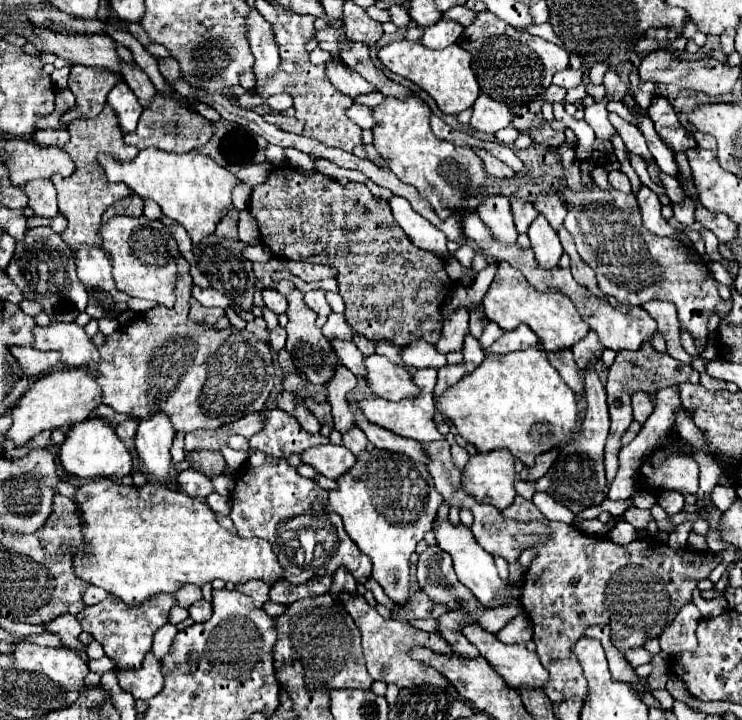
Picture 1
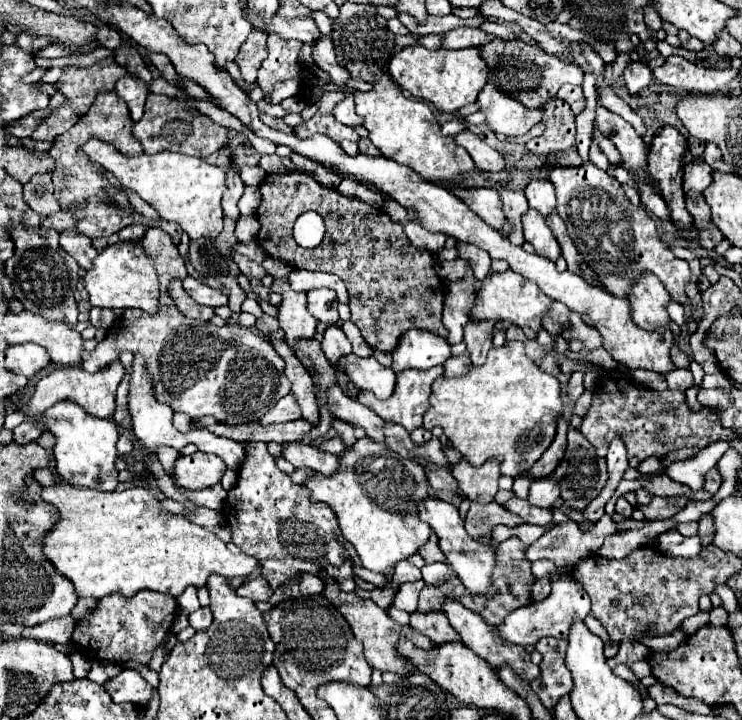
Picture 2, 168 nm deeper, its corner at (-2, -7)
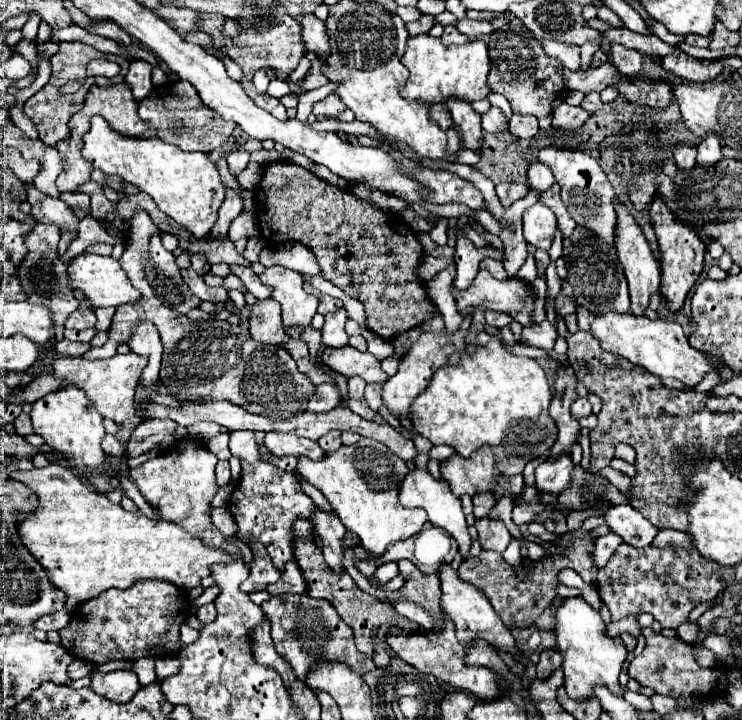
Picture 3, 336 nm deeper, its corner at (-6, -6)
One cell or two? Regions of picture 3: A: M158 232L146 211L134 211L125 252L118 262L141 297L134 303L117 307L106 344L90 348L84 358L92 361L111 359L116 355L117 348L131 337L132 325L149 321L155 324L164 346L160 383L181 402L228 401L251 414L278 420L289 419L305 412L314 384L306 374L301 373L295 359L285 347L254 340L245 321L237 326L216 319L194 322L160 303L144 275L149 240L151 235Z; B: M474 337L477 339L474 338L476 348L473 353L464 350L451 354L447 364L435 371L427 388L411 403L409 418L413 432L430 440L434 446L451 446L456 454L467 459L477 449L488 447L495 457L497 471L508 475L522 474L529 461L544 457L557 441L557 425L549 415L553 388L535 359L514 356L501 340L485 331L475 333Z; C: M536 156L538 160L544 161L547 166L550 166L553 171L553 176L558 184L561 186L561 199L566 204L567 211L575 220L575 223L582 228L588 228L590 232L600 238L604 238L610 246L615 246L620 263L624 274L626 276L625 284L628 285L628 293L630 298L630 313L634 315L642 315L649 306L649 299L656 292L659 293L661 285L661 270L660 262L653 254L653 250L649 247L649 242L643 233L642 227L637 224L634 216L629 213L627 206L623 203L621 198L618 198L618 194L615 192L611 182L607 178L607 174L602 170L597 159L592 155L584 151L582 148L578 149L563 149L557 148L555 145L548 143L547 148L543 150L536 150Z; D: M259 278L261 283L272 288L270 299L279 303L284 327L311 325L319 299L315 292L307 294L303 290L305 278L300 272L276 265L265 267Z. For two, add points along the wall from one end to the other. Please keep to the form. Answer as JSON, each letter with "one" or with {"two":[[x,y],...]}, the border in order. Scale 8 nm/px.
{"A":"one","B":"one","C":{"two":[[617,196],[612,201],[615,213],[614,244]]},"D":"one"}

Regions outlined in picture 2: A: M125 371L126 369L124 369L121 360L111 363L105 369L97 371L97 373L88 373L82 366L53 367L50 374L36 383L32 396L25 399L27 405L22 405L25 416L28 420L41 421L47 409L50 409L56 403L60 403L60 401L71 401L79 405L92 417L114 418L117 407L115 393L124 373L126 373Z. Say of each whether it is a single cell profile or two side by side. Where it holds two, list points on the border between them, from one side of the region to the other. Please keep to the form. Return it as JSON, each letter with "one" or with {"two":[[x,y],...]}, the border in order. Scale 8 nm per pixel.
{"A":"one"}

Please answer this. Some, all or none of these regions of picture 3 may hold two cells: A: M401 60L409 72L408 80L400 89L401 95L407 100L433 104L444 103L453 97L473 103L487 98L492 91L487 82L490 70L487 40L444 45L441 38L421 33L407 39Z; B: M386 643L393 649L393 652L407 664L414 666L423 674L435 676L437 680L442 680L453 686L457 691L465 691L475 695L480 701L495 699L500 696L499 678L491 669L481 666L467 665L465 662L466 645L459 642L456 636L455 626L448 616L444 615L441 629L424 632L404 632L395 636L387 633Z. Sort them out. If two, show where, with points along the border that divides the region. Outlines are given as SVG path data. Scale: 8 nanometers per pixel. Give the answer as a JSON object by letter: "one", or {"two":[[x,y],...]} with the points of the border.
{"A":"one","B":"one"}

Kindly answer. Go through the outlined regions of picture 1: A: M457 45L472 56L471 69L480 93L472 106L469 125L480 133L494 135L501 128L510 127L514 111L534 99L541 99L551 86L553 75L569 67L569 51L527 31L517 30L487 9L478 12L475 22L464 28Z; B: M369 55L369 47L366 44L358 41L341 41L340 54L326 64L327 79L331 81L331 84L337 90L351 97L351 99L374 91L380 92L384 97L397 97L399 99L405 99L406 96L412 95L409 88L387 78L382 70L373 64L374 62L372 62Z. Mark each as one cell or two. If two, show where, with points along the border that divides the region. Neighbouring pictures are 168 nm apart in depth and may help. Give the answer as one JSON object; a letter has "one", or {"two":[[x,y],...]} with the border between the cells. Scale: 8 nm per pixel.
{"A":{"two":[[480,93],[484,92],[490,97],[509,105],[514,110]]},"B":{"two":[[336,58],[358,71],[375,90]]}}

